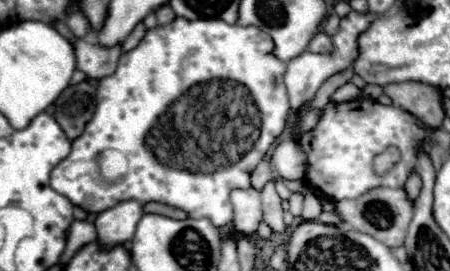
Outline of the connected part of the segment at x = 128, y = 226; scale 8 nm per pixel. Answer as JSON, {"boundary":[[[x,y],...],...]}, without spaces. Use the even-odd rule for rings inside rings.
{"boundary":[[[125,200],[117,206],[101,212],[95,220],[97,228],[97,240],[103,240],[107,248],[111,244],[123,244],[125,240],[131,240],[135,234],[135,226],[143,216],[143,204],[139,200]]]}

